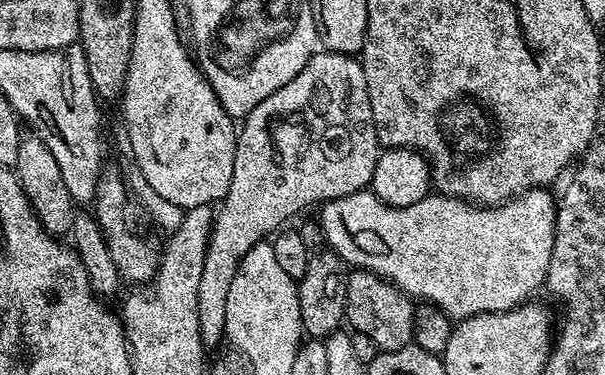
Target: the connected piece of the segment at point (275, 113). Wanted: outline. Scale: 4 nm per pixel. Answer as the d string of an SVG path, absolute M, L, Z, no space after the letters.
M314 51L303 70L299 70L299 74L295 74L287 86L263 98L263 102L259 102L259 106L255 106L255 110L244 117L242 124L245 125L240 125L237 133L231 186L216 209L207 258L203 258L203 275L199 278L199 334L209 350L213 350L220 340L226 339L227 293L231 291L231 282L235 282L235 274L243 257L256 244L288 225L285 223L292 216L299 215L304 208L366 191L373 183L379 155L371 98L367 94L367 74L363 74L363 66L356 55Z

